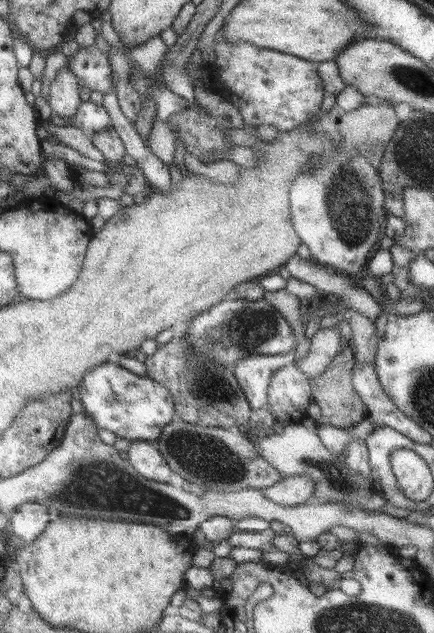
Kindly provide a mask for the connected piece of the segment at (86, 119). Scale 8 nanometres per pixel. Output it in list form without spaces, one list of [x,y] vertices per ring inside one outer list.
[[[90,101],[82,102],[76,107],[76,111],[71,115],[69,120],[59,118],[58,115],[52,111],[48,122],[52,125],[74,126],[84,132],[88,132],[90,135],[110,128],[105,108],[96,106],[96,104],[92,104]]]

